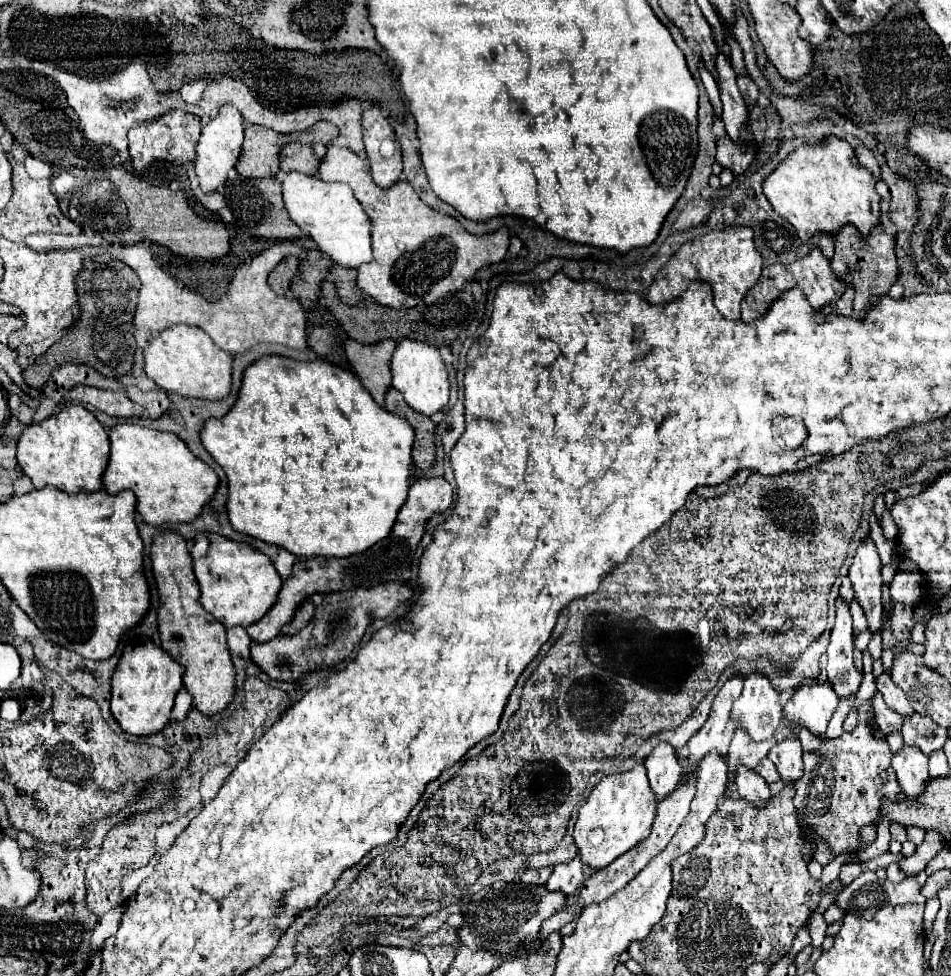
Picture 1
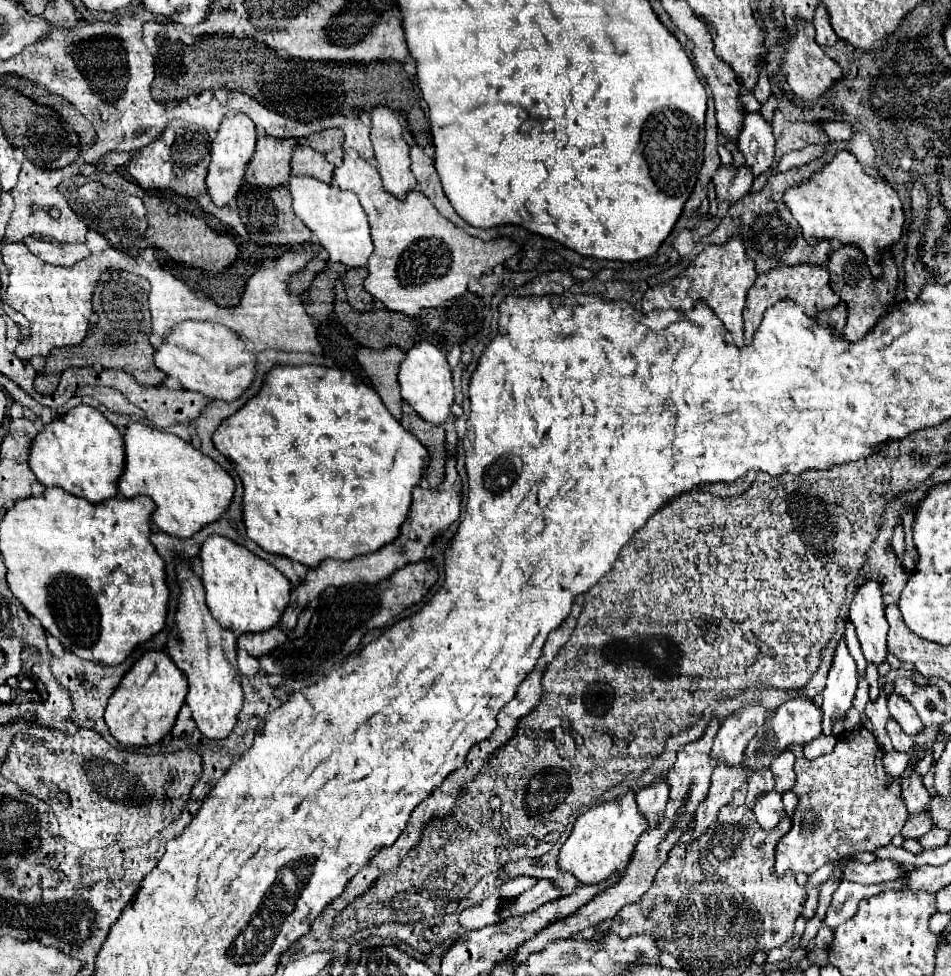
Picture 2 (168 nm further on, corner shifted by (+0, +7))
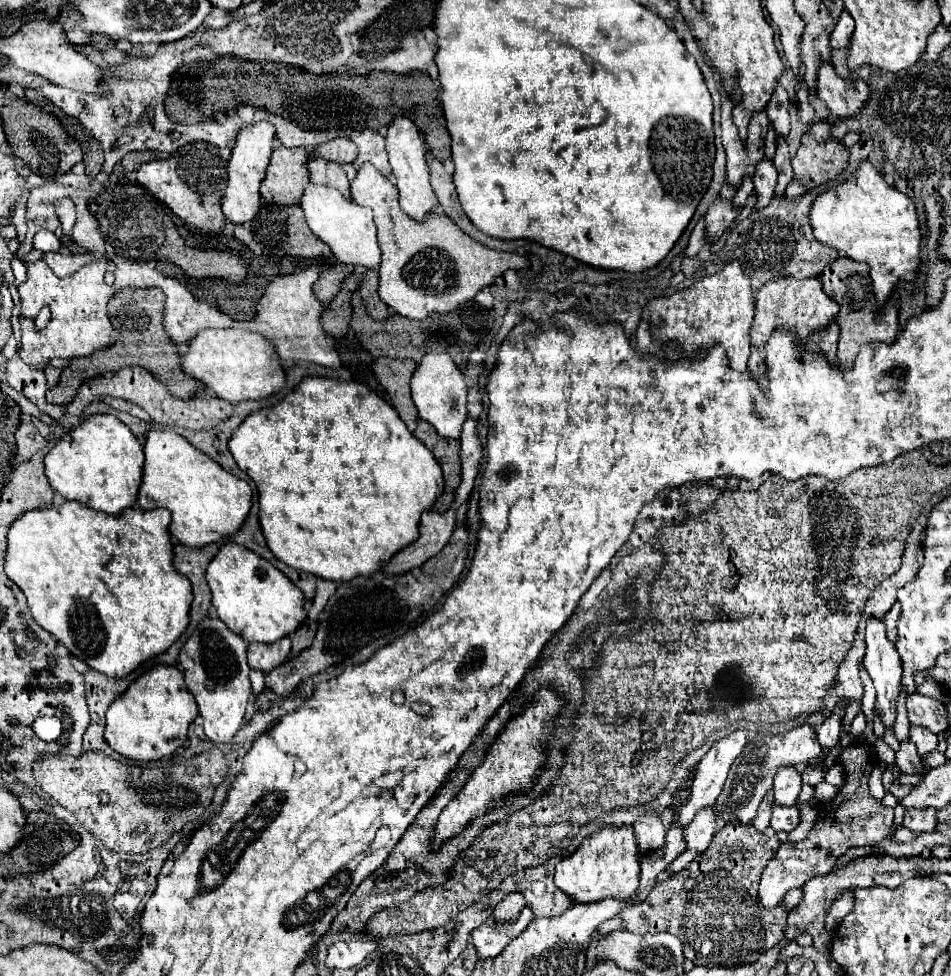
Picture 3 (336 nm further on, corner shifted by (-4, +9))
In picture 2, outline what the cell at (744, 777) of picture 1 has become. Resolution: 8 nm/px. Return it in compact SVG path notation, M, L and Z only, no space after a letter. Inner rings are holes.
M770 792L766 796L760 796L754 808L756 820L764 830L772 830L774 826L778 826L778 822L782 818L786 818L786 810L782 804L782 796L778 796L776 792Z

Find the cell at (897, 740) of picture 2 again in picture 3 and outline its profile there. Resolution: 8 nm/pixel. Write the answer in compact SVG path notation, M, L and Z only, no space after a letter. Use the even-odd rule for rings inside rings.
M904 740L900 742L900 748L896 752L896 766L906 772L906 774L912 774L912 772L926 772L924 766L918 762L920 756L916 752L916 746L910 742L910 740Z

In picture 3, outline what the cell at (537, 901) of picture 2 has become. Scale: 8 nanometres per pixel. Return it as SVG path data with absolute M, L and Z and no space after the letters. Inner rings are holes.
M528 904L522 908L518 918L512 922L506 922L506 926L504 924L498 926L498 922L490 916L486 924L478 926L472 932L472 944L478 950L478 958L484 960L484 958L498 956L506 948L506 944L514 940L532 920L534 920L534 910Z

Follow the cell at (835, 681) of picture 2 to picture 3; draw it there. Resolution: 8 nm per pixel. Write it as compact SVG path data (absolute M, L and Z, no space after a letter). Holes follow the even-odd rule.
M840 700L838 706L834 708L834 712L830 712L830 716L828 716L828 718L820 724L820 728L816 730L818 742L820 742L820 746L824 748L820 760L826 758L826 756L830 754L830 750L832 750L832 748L836 746L836 742L838 742L840 722L842 722L842 718L844 718L844 710L846 710L846 704L842 704L842 700Z

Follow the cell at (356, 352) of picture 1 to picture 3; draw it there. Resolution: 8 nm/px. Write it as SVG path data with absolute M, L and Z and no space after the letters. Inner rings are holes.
M378 358L372 366L376 378L386 388L392 406L406 422L408 430L414 432L416 428L416 408L410 398L410 376L416 368L414 360L392 360L392 358Z

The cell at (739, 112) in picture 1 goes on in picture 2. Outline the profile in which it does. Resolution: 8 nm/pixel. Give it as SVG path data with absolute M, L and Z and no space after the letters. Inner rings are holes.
M746 112L744 128L738 136L738 148L744 154L746 166L750 166L752 174L764 174L774 162L772 126L760 114Z

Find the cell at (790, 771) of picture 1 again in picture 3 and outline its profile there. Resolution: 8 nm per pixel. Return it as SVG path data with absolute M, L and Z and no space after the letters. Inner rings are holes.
M794 766L778 768L774 776L774 804L782 804L782 806L796 804L800 786L802 786L802 778Z

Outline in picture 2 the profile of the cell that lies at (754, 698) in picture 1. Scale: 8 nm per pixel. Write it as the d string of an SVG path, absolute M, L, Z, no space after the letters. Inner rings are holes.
M748 702L744 708L740 708L736 714L732 714L722 722L714 738L710 758L714 758L716 764L726 764L726 766L740 764L748 742L764 724L764 720L766 720L766 710L760 704Z

